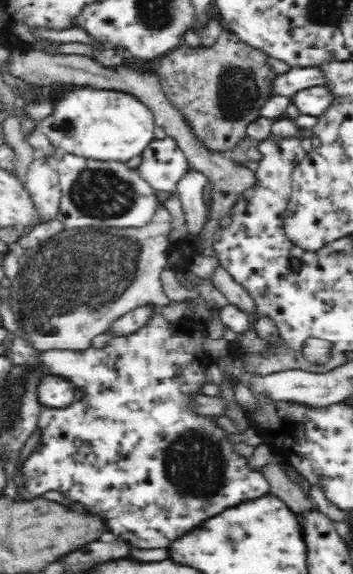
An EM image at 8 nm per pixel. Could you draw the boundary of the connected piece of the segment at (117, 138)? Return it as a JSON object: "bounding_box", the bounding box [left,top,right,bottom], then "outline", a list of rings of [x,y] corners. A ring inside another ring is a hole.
{"bounding_box":[35,86,155,162],"outline":[[[89,86],[70,87],[57,101],[53,116],[35,125],[65,153],[94,160],[124,162],[142,155],[154,138],[155,126],[153,110],[139,98],[129,93]]]}

